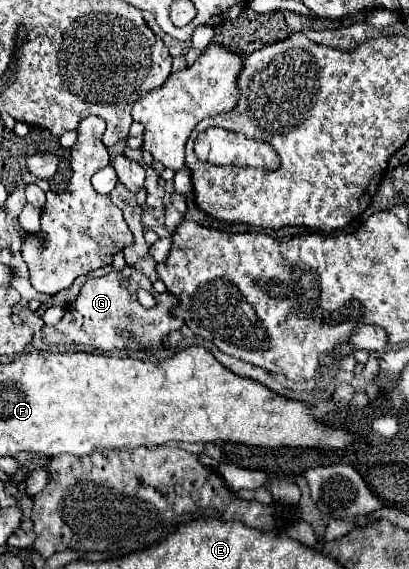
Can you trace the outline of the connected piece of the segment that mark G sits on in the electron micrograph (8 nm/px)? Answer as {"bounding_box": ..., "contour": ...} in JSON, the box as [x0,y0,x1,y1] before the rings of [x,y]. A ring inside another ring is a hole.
{"bounding_box":[41,267,183,351],"contour":[[[125,267],[123,271],[111,271],[99,279],[87,279],[81,287],[79,297],[65,307],[65,315],[57,325],[45,325],[41,329],[41,337],[47,345],[83,345],[99,351],[161,351],[163,341],[171,331],[179,331],[183,321],[173,315],[173,307],[177,305],[177,297],[169,291],[157,293],[151,281],[137,271],[135,267]],[[121,275],[131,277],[131,287],[123,289],[119,285]],[[137,289],[149,289],[153,297],[157,297],[157,305],[153,309],[143,309],[137,301]]]}

